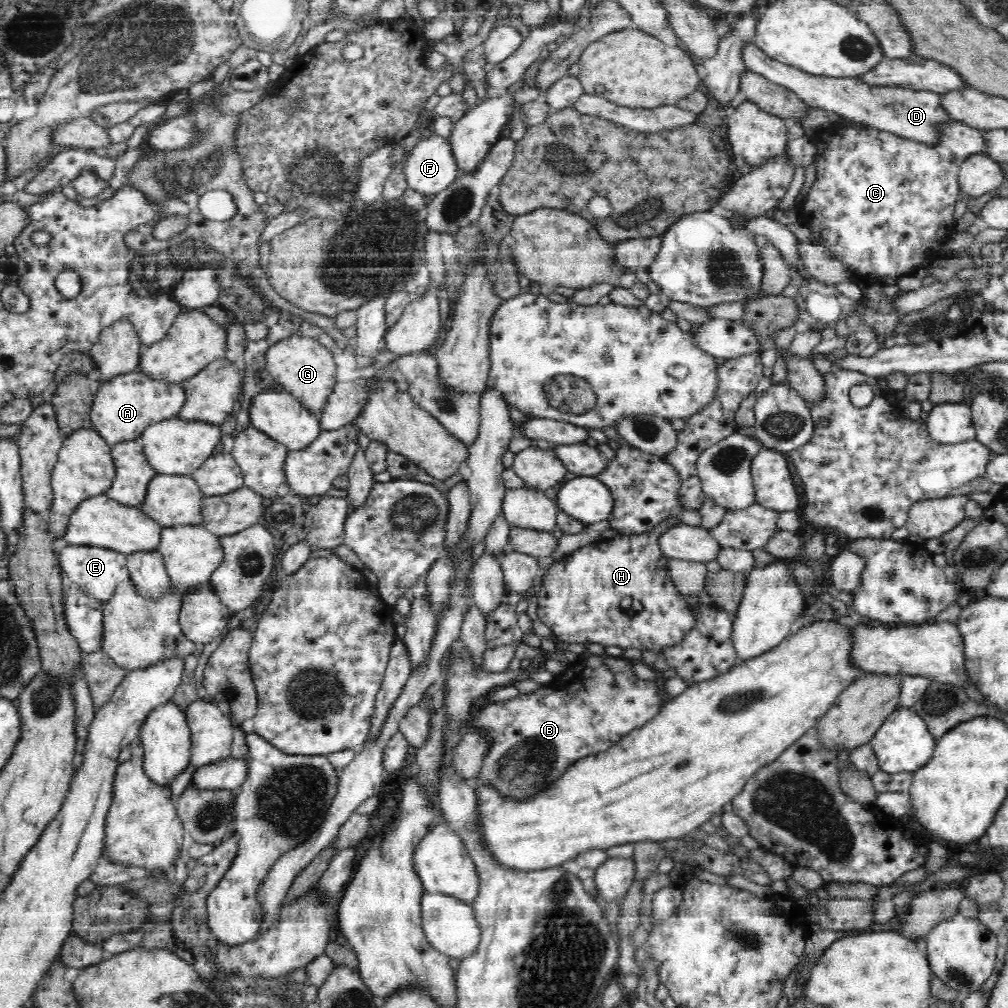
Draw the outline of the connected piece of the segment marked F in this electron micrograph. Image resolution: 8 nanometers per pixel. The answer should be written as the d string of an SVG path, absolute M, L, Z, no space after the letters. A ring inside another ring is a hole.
M436 134L420 140L405 161L407 188L428 198L446 190L459 174L452 145Z

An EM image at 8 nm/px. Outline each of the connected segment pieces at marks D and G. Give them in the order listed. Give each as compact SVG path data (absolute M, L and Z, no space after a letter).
M744 43L742 60L746 68L761 74L764 78L792 89L806 104L836 112L847 122L861 122L863 126L876 130L890 131L902 138L914 139L916 142L927 144L929 147L938 145L938 130L940 124L951 122L950 115L944 112L939 104L939 94L929 90L909 89L901 86L876 86L866 83L862 77L843 76L834 78L808 74L791 64L782 64L770 58L756 43Z
M290 336L270 346L265 354L265 367L278 382L279 388L290 393L302 408L320 417L321 410L328 404L328 396L336 384L336 363L333 352L312 338Z

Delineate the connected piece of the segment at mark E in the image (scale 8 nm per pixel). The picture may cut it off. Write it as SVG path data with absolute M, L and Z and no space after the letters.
M66 545L58 555L61 570L74 582L74 586L99 601L107 601L117 586L129 578L126 555L117 550L88 545Z

